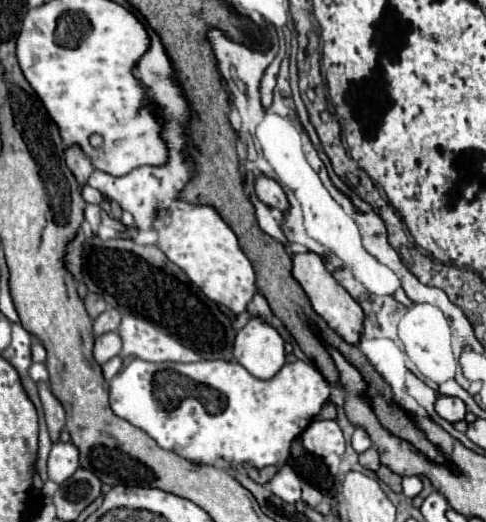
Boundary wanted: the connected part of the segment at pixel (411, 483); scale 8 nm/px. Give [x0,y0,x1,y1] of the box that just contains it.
[402,477,422,497]

